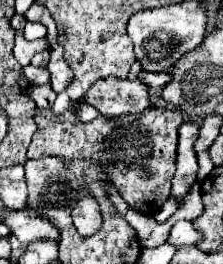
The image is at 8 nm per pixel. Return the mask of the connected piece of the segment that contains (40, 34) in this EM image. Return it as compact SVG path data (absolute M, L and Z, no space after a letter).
M27 23L25 25L25 39L43 39L47 35L47 29L41 23Z

